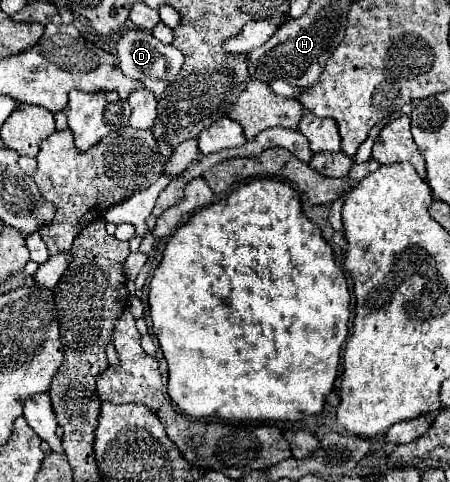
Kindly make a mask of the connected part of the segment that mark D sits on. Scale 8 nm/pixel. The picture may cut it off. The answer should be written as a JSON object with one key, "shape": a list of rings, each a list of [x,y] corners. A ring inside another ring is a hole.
{"shape":[[[138,27],[120,31],[116,49],[118,49],[118,59],[120,59],[120,69],[124,71],[124,75],[142,81],[144,87],[154,93],[154,97],[160,97],[164,93],[168,83],[180,73],[184,65],[184,55],[180,49],[176,49],[174,45],[160,43],[150,31],[140,31]]]}

